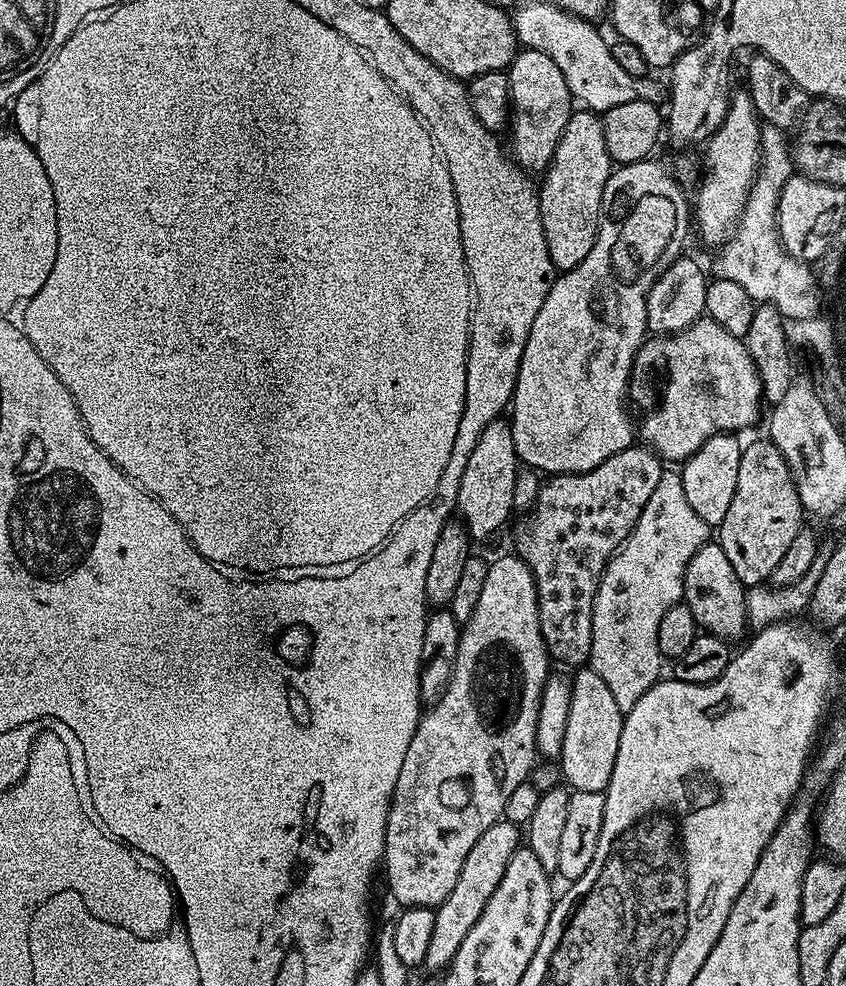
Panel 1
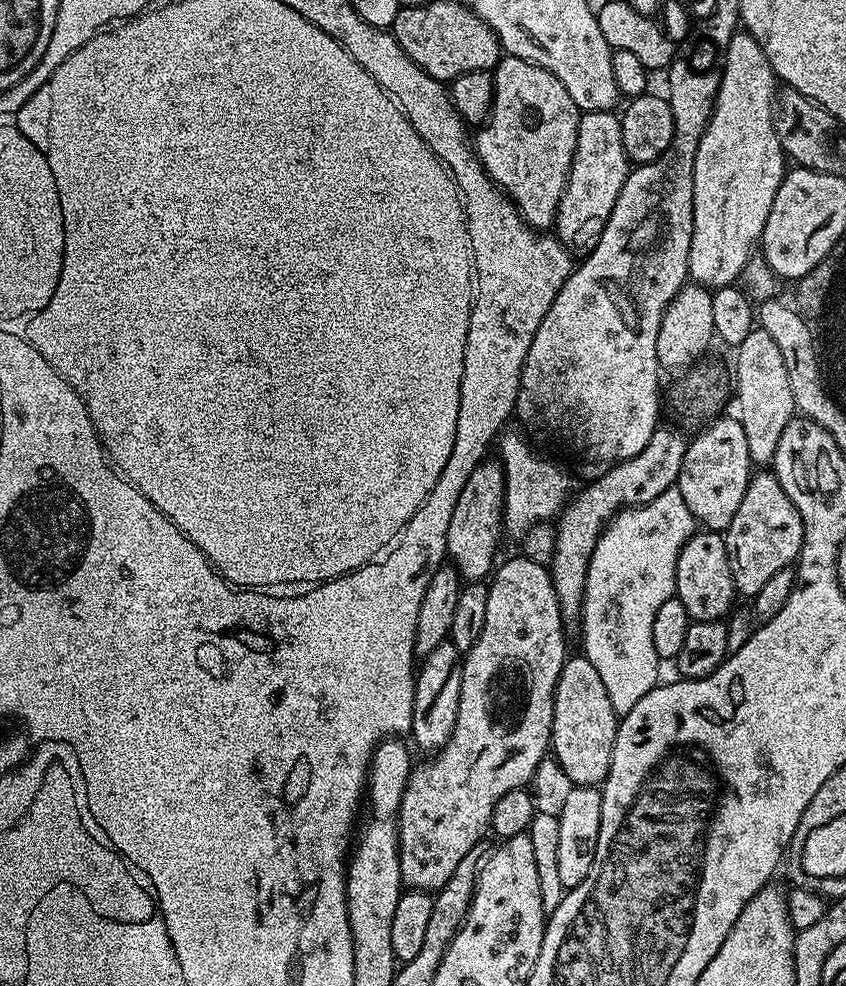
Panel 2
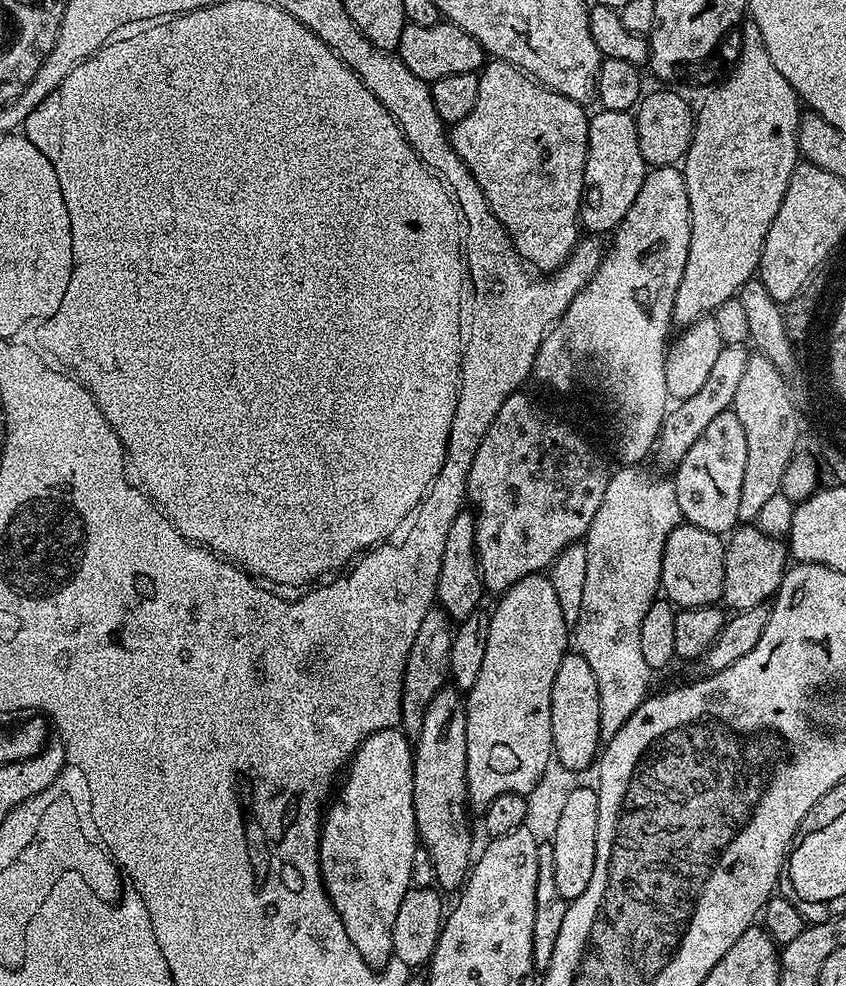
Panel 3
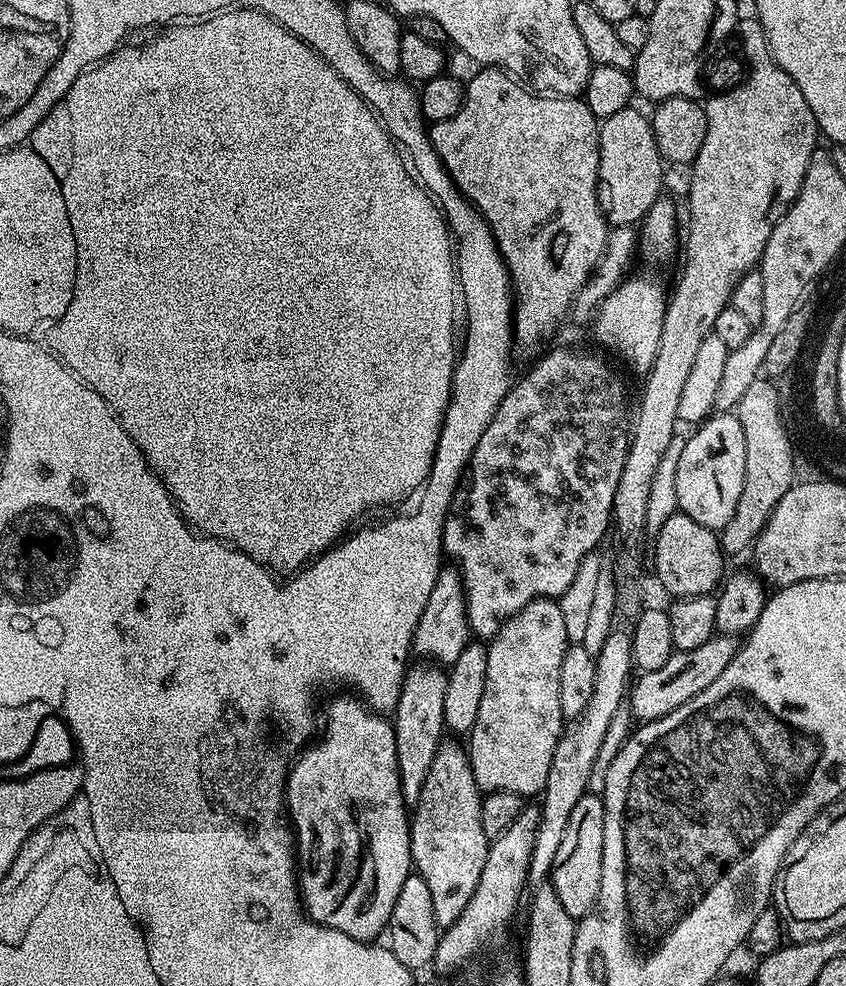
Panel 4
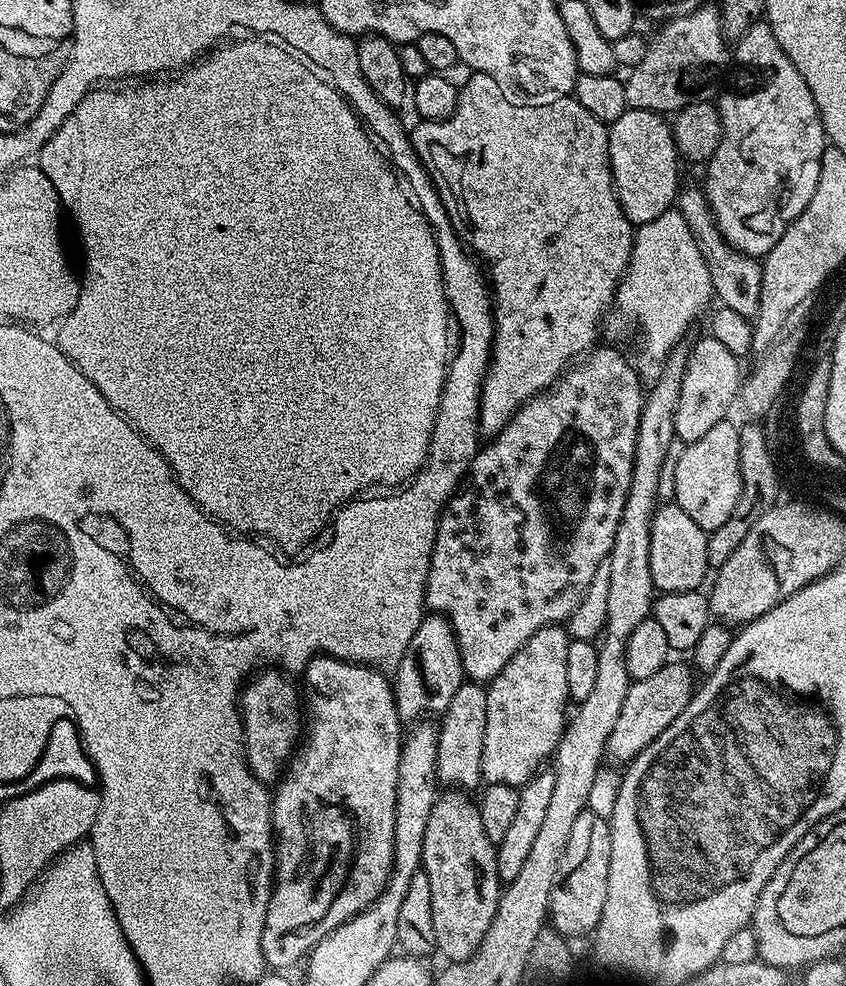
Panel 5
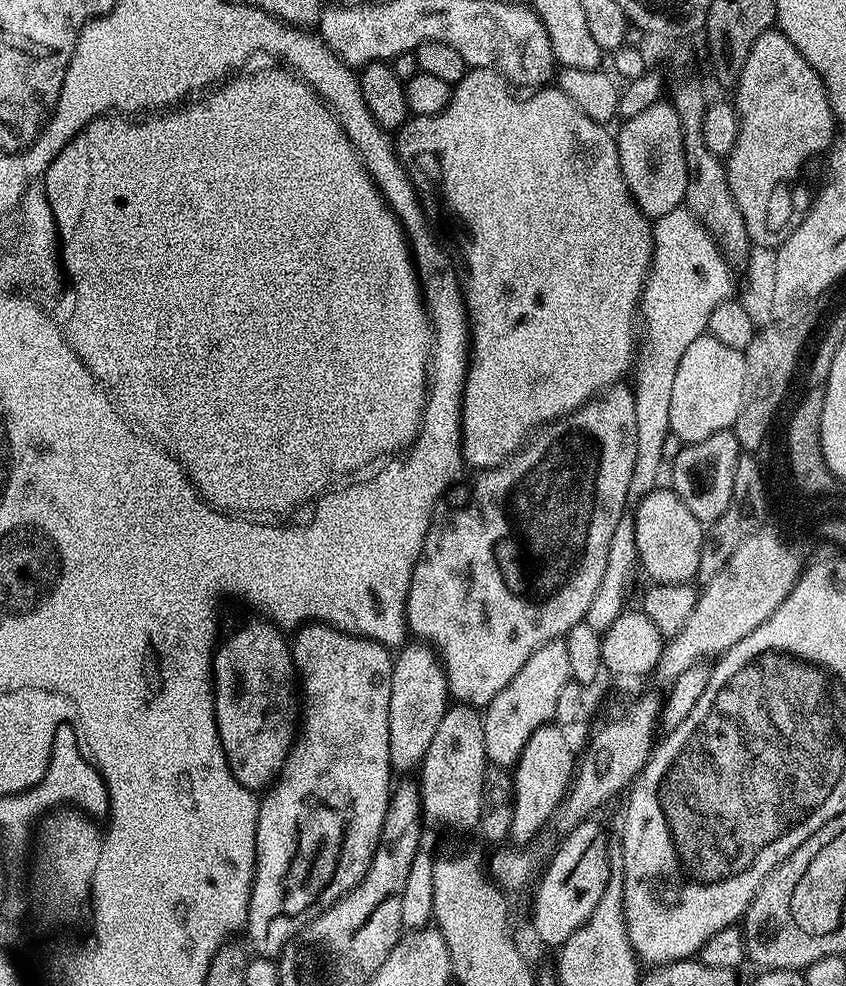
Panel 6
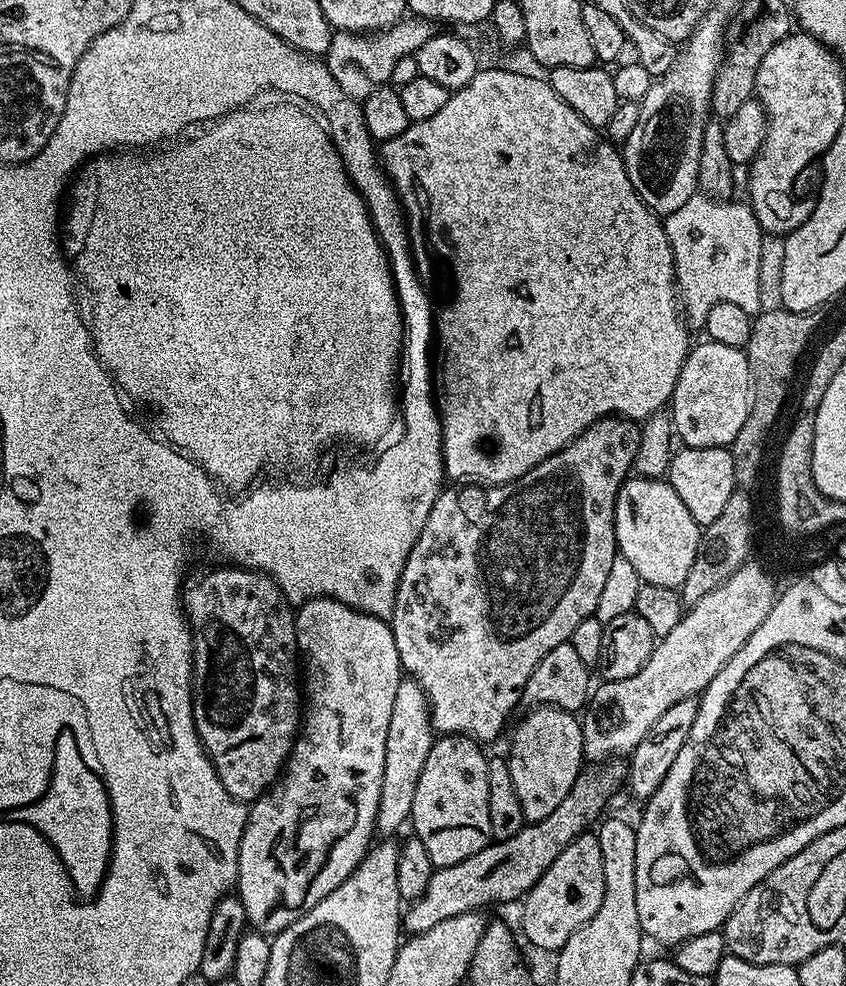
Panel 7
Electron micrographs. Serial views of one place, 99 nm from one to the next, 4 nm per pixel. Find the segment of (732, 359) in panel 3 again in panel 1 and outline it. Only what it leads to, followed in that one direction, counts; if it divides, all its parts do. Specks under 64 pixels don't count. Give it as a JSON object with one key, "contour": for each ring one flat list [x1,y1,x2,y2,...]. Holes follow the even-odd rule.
{"contour":[[633,446,606,458,602,466,582,474,552,476,540,488,536,505,528,516,528,521,516,536,515,551,530,566,538,594,538,618,542,638,548,647,549,657,564,664,584,666,592,658,592,619,594,618,594,598,600,585,608,560,616,555,625,538,632,533,632,527,642,514,654,486,658,486,662,471,662,461,651,448]]}

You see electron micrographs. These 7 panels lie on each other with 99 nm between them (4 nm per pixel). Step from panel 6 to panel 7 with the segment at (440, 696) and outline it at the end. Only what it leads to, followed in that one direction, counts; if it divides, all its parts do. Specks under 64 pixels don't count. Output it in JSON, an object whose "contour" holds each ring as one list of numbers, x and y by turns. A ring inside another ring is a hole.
{"contour":[[411,678,401,679,398,694,394,694,394,710,390,710,390,730,386,730,386,760,382,766,382,792,378,798,376,829,381,837,391,837,402,824,407,825,414,806,414,790,430,755,434,729,428,714,428,699]]}

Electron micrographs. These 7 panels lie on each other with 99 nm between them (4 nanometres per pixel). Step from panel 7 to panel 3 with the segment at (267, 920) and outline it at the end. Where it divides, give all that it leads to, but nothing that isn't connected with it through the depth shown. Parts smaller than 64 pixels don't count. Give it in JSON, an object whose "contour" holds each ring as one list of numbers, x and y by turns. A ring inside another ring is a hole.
{"contour":[[383,728,381,732,370,734,358,746,358,750,354,753,351,761,343,773,342,783,339,785,338,791,335,793,336,801,327,805,326,811,322,816,320,826,320,878,324,886,325,893,332,900,334,910,338,914,338,918,342,918,342,926,346,926,346,934,350,937,350,942,354,942,354,946,358,950,358,954,362,954,362,958,368,963,372,970,379,970,393,959,392,955,392,931,394,930,394,918,398,918,398,910,402,906,402,898,406,898,409,888,413,887,412,880,412,859,416,856,416,848,418,852,418,835,416,831,415,810,414,810,414,774,412,773,413,745,410,743,409,737,403,731]]}

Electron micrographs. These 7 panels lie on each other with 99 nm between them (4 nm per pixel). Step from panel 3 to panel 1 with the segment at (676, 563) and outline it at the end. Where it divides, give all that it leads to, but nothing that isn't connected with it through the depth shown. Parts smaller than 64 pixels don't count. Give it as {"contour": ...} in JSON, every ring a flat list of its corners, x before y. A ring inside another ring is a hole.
{"contour":[[718,542,703,544,690,558,684,575,683,603,690,606,690,614,694,614,697,629,713,636,733,638,746,632,746,585,734,574,734,566,730,566,730,558,726,558,726,550]]}

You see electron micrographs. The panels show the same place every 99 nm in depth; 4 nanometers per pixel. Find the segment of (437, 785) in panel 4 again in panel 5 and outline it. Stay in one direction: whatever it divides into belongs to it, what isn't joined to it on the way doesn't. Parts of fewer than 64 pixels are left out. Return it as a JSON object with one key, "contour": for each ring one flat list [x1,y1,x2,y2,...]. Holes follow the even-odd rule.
{"contour":[[448,788,448,789,445,789,444,791,441,791,437,795,437,800,434,806,430,810,430,819,428,822,426,822,426,834,423,835,422,837,422,870,426,874,426,878,430,878,430,918,434,918,434,938,436,939,436,943,434,945,435,951,437,953,440,951,441,954,445,956,443,958,445,961,455,962,457,960,469,959,473,955,473,953,476,952,476,947,478,947,479,944,482,942,482,938,486,934,486,930,490,930,490,922,492,921,492,919,494,918,494,914,498,910,498,902,500,901,500,893,502,891,502,881,501,881,500,875,498,874,498,862,496,861,496,845,492,843,490,834,486,834,486,830,483,829,479,805,473,799,471,801,467,797,469,795,465,791,462,791,461,789]]}

